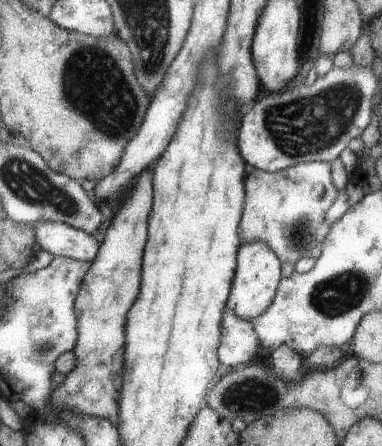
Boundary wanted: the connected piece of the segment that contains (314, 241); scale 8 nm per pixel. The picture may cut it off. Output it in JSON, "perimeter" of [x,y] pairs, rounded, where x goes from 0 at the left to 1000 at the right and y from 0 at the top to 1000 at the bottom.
{"perimeter":[[[796,363],[770,368],[725,386],[694,386],[686,381],[660,381],[641,392],[641,451],[631,478],[623,518],[634,547],[660,547],[662,543],[691,543],[738,590],[775,592],[788,576],[809,576],[825,583],[840,572],[840,558],[861,522],[864,504],[853,496],[853,478],[869,464],[880,437],[859,437],[869,428],[864,415],[864,363]]]}

